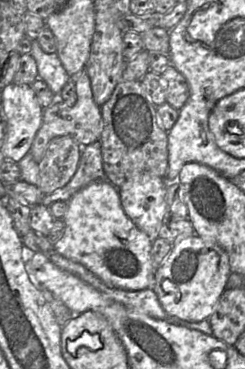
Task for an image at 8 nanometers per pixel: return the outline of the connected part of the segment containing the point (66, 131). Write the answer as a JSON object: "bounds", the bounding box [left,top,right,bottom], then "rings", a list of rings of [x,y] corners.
{"bounds":[30,70,102,163],"rings":[[[85,70],[76,76],[75,88],[77,101],[74,106],[67,106],[63,101],[56,99],[43,111],[41,127],[30,148],[30,154],[36,163],[41,161],[47,145],[55,137],[71,137],[82,147],[99,141],[102,131],[101,107],[94,102],[90,78]]]}

